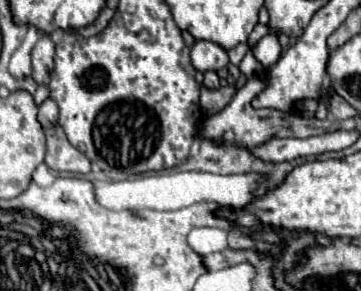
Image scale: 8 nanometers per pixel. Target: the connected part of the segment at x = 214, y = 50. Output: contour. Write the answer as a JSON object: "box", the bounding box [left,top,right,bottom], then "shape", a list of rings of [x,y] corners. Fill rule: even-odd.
{"box":[191,41,229,71],"shape":[[[197,41],[191,49],[191,63],[197,71],[219,71],[229,63],[227,51],[213,41]]]}

